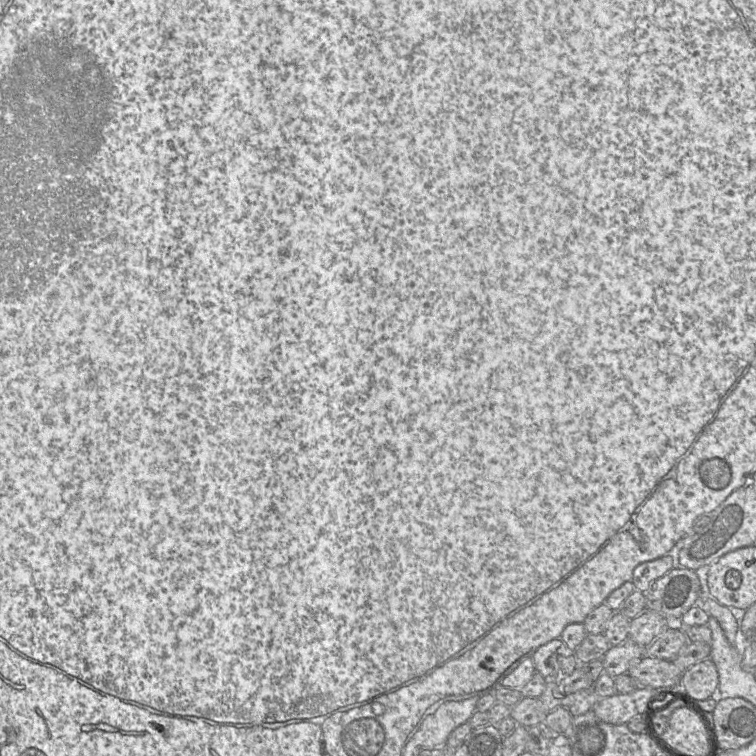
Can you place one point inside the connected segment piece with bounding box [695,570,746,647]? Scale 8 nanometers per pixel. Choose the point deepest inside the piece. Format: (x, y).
(729, 618)

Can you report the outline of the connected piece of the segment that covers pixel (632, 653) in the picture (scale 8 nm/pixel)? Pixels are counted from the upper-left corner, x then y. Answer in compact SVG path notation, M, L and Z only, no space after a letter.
M631 640L611 647L602 657L603 672L611 677L627 672L629 667L645 656L645 648Z

